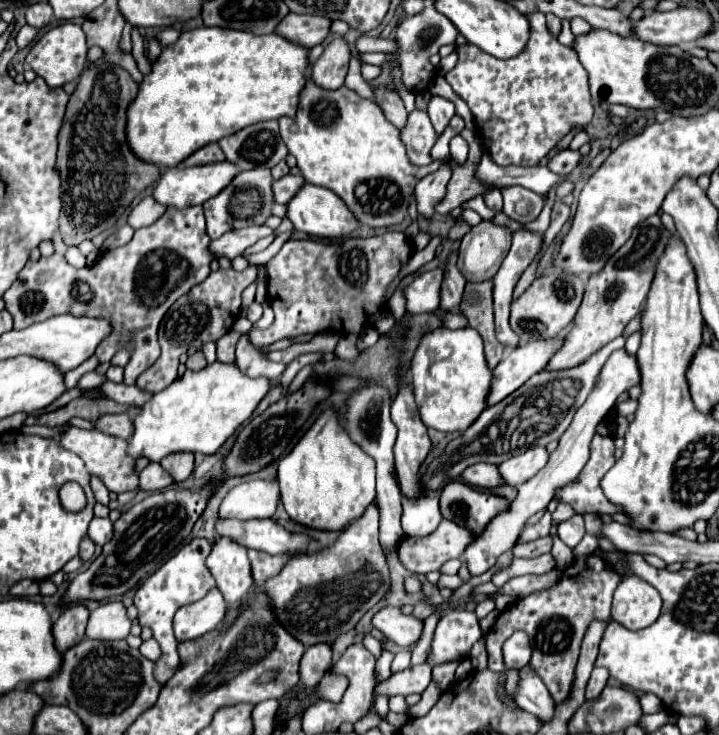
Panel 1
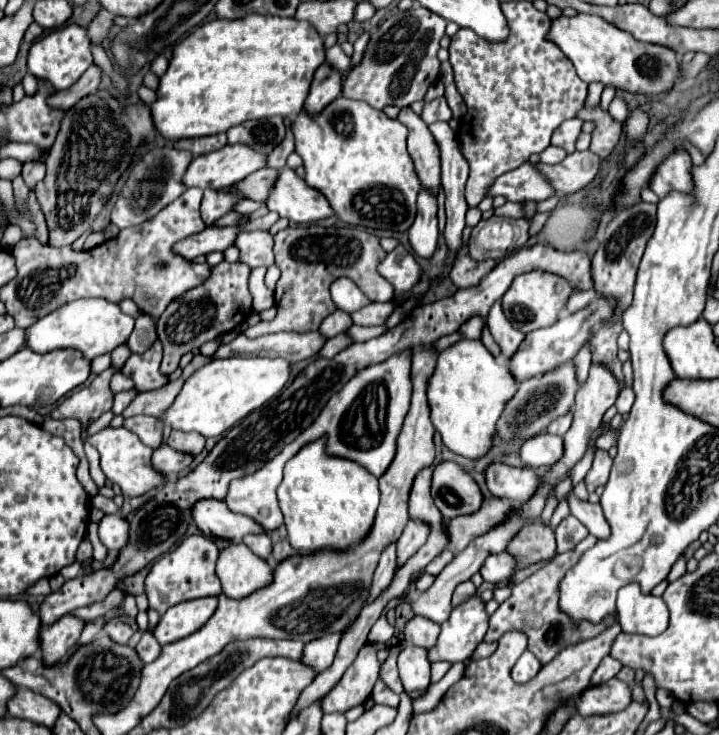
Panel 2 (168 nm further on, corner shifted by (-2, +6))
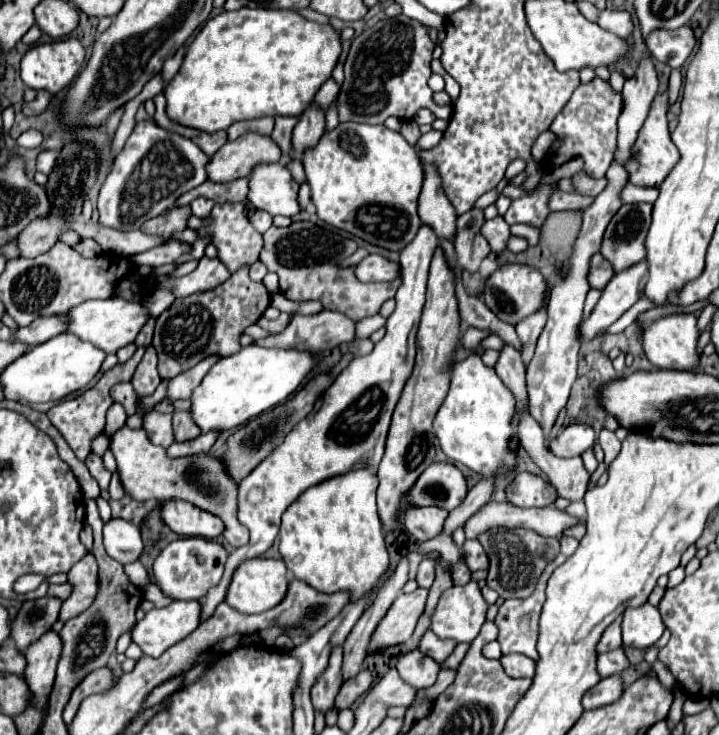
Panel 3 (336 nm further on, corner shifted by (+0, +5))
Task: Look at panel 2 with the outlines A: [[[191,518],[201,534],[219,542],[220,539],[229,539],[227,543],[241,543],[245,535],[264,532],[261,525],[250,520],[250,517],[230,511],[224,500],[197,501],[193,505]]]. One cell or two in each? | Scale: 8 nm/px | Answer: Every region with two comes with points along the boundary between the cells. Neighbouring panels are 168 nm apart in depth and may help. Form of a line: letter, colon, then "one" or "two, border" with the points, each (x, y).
A: one

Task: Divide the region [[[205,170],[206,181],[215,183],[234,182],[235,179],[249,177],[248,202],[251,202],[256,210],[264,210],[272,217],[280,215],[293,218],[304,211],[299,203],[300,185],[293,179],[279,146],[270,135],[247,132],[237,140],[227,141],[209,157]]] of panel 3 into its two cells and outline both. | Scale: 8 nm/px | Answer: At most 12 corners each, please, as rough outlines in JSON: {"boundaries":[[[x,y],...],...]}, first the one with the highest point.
{"boundaries":[[[247,132],[209,157],[206,181],[234,182],[282,161],[270,135]],[[285,160],[250,172],[248,202],[293,218],[304,211]]]}

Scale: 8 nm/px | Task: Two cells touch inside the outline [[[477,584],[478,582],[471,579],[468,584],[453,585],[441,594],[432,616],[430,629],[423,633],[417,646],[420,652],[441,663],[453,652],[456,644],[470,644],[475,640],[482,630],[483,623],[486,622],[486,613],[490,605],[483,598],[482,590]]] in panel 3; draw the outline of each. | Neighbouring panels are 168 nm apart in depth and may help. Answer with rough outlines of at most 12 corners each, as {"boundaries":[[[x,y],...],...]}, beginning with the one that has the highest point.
{"boundaries":[[[471,579],[441,594],[430,630],[473,642],[488,606]],[[425,631],[417,649],[437,663],[455,649],[455,640]]]}

